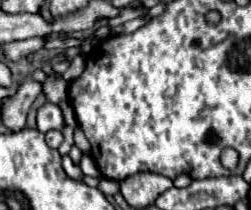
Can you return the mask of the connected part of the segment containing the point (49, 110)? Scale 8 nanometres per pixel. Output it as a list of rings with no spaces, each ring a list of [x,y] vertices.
[[[43,104],[39,110],[37,110],[37,130],[39,132],[49,132],[49,130],[61,130],[63,128],[63,116],[61,116],[61,110],[57,104]]]

